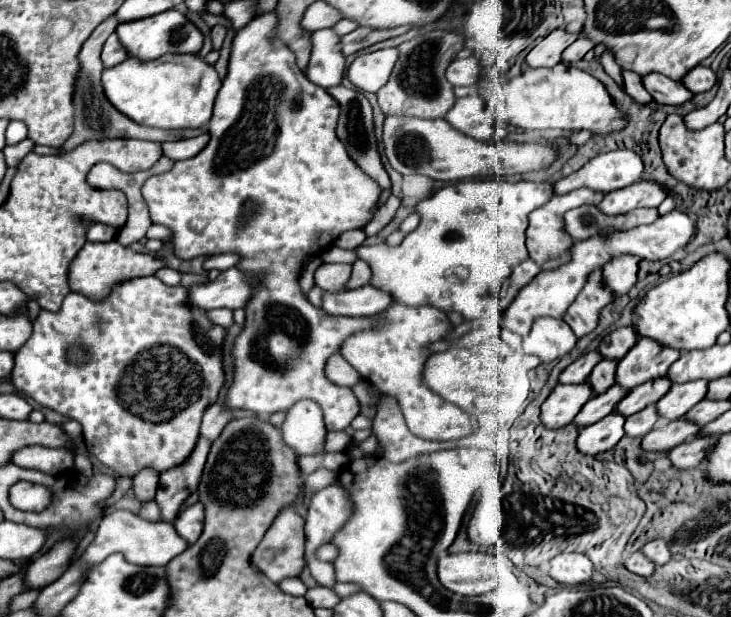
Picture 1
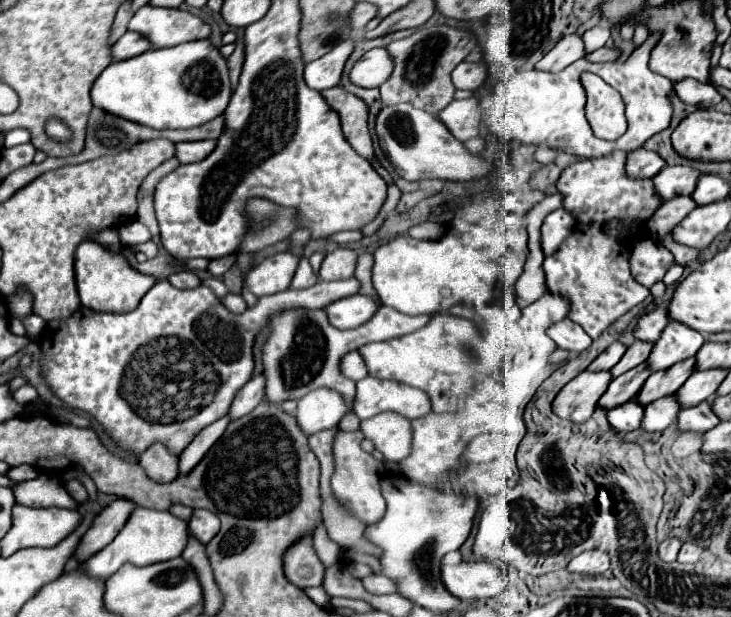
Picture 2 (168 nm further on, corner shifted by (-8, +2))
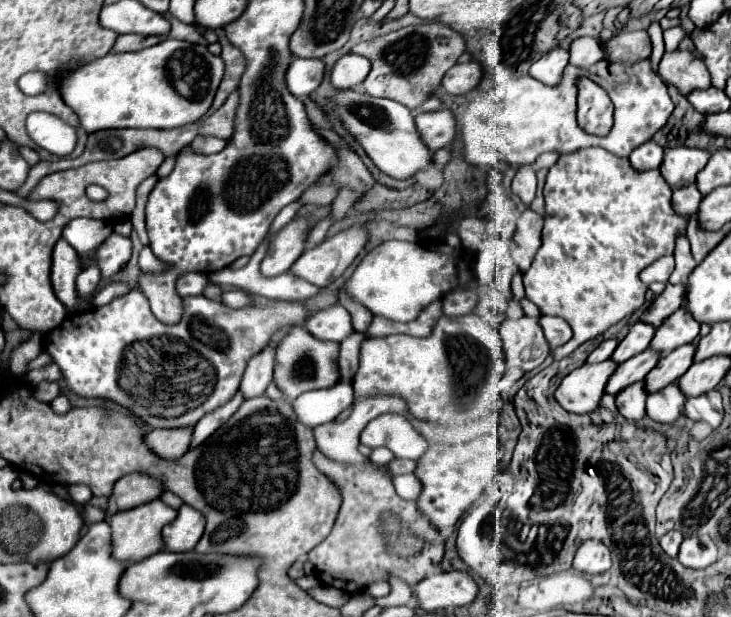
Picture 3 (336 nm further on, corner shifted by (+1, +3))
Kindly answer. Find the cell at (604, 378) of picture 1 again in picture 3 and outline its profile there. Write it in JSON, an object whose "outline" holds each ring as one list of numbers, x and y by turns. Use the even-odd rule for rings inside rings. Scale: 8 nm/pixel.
{"outline":[[636,322,636,324,630,328,628,336,626,336,626,338,618,344,618,348,614,350,612,360,614,360,616,364,622,364,622,362,626,362,628,358,632,358,634,354,644,352,644,350,648,348,652,336,654,336,654,328,652,328,650,324,640,324,640,322]]}

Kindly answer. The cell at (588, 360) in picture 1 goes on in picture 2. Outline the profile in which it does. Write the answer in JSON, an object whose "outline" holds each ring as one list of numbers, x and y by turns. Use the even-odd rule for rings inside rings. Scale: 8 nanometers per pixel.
{"outline":[[619,341,611,343,609,349,603,351,587,369,589,369,589,371,609,371,609,369,623,357,625,349,627,349,627,347,625,347,623,343,619,343]]}

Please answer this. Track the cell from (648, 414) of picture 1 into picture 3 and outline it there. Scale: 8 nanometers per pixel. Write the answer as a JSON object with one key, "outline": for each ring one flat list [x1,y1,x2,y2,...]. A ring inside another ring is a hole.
{"outline":[[676,382,668,384,666,388,662,388,660,392,654,392,648,396,646,400,646,414,654,420,654,422,674,422,684,408,686,398,682,396,682,392,678,390]]}

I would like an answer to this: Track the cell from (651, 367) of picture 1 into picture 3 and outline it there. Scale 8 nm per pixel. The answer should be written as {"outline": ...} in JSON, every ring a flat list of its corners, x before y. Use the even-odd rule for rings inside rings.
{"outline":[[678,310,662,322,648,348,658,354,668,354,682,344,694,342,698,332,700,324,686,310]]}

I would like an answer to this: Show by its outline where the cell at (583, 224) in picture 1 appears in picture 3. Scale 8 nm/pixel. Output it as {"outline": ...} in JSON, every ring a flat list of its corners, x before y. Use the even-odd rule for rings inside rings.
{"outline":[[694,184,674,190,672,194,672,208,678,212,678,216,692,216,698,210,698,204,702,200,702,194]]}

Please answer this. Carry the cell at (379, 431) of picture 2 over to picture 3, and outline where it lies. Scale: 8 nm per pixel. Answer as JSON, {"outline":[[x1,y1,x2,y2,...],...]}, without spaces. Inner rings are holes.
{"outline":[[380,414,370,420,360,434,360,442,378,448,388,448,396,458,418,460,426,452,426,440,414,430,414,426,400,414]]}

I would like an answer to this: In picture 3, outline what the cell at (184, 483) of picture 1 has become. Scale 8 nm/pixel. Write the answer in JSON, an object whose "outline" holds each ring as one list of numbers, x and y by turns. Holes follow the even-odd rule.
{"outline":[[238,392,228,404,224,404,222,408,216,408,214,412,210,412,210,414,206,414,196,426,194,426,194,432,192,432,192,442,190,442,190,448,196,448,196,446,200,446,210,434,214,434,238,408,240,408,240,404,244,402,244,398,242,398,242,394]]}

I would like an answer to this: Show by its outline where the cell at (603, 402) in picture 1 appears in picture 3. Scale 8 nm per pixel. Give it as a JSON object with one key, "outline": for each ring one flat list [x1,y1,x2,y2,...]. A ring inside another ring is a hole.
{"outline":[[644,350,640,354,636,354,634,358,626,360,624,364,620,364,614,372,614,376,610,376,610,380,606,382,606,394,618,394,622,388,644,380,644,376,656,366,660,354,652,352,652,350]]}

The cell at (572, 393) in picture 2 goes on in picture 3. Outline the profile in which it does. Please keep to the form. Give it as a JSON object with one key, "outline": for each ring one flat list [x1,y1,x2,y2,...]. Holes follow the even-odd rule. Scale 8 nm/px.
{"outline":[[604,360,600,364,584,364,572,370,556,388,556,402,572,414,588,414,594,412,604,396,604,386,616,364,612,360]]}

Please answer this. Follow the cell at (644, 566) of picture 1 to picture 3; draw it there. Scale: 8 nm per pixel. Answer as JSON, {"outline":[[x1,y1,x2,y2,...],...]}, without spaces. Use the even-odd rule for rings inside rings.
{"outline":[[672,530,672,532,668,532,668,534,664,534,664,536,660,538,662,550,664,550,668,556,672,556,672,558,676,558,680,544,682,544,682,534,676,532,676,530]]}

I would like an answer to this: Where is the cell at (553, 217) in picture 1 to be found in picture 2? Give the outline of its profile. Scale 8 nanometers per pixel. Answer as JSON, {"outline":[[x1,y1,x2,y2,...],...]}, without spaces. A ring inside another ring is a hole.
{"outline":[[625,151,575,161,563,169,557,181,557,191,563,195,563,209,575,217,575,229,563,245,543,261,545,285,549,292,569,299,567,319,581,325,591,339,597,339,611,323,649,295,649,289,633,279,629,257,633,241,645,229,645,223,653,217,659,205,663,205,663,199,655,191,651,179,631,179,625,171,625,161],[611,221,627,225,631,239,609,235,607,225]]}

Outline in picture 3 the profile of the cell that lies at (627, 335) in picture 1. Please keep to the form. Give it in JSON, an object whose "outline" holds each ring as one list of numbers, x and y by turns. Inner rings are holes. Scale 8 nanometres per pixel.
{"outline":[[666,284,666,290,654,298,654,302,640,316,640,322,654,324,654,328,658,328,658,324,662,324,664,318,668,318,672,312,676,312,682,306,684,292,686,292,686,286]]}

